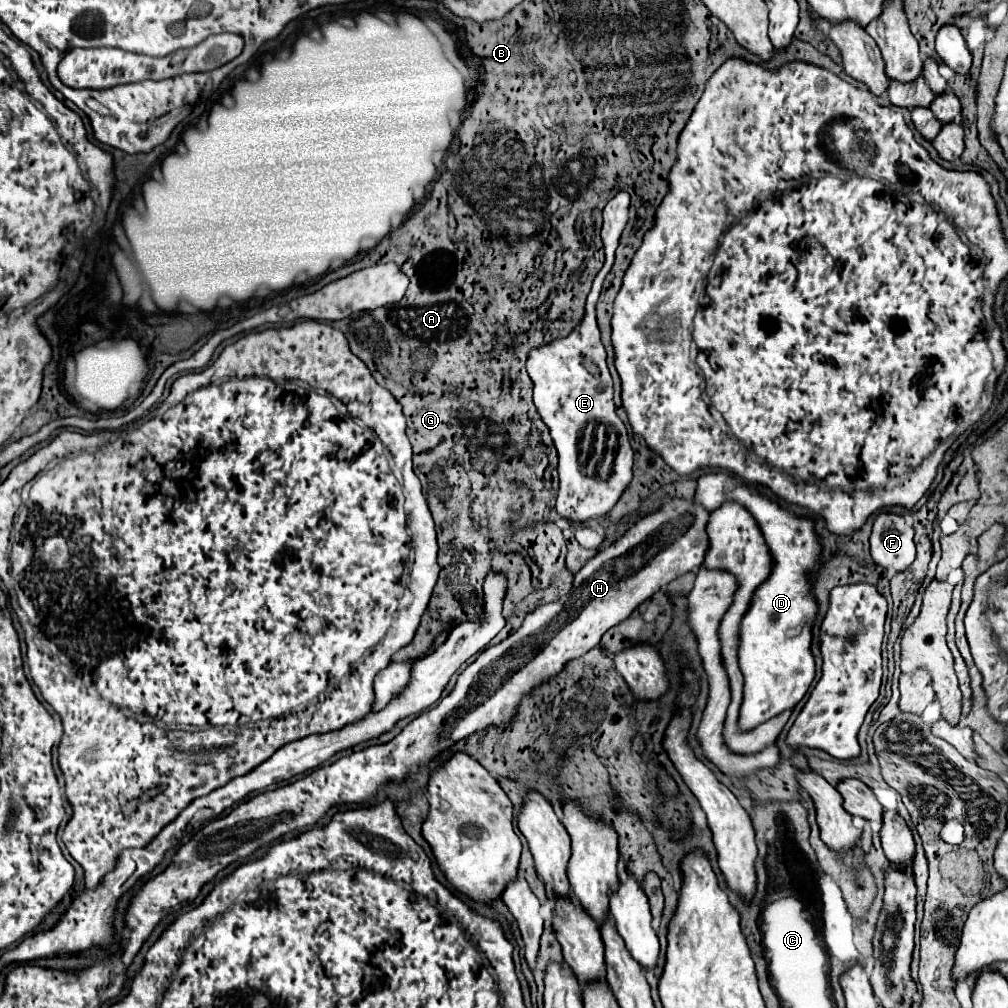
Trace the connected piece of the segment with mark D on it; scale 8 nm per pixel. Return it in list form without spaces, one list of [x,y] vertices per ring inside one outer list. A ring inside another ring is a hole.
[[[707,472],[697,482],[695,498],[707,510],[717,510],[727,498],[741,502],[759,522],[773,556],[773,572],[753,594],[749,612],[741,622],[739,666],[745,678],[741,730],[751,730],[769,718],[793,708],[809,690],[815,678],[815,658],[811,652],[813,632],[807,626],[801,636],[787,638],[787,628],[797,626],[803,616],[817,616],[817,600],[813,594],[813,580],[823,568],[823,546],[815,532],[815,522],[807,516],[797,516],[793,510],[781,508],[775,500],[761,494],[757,488],[747,486],[727,472]]]

